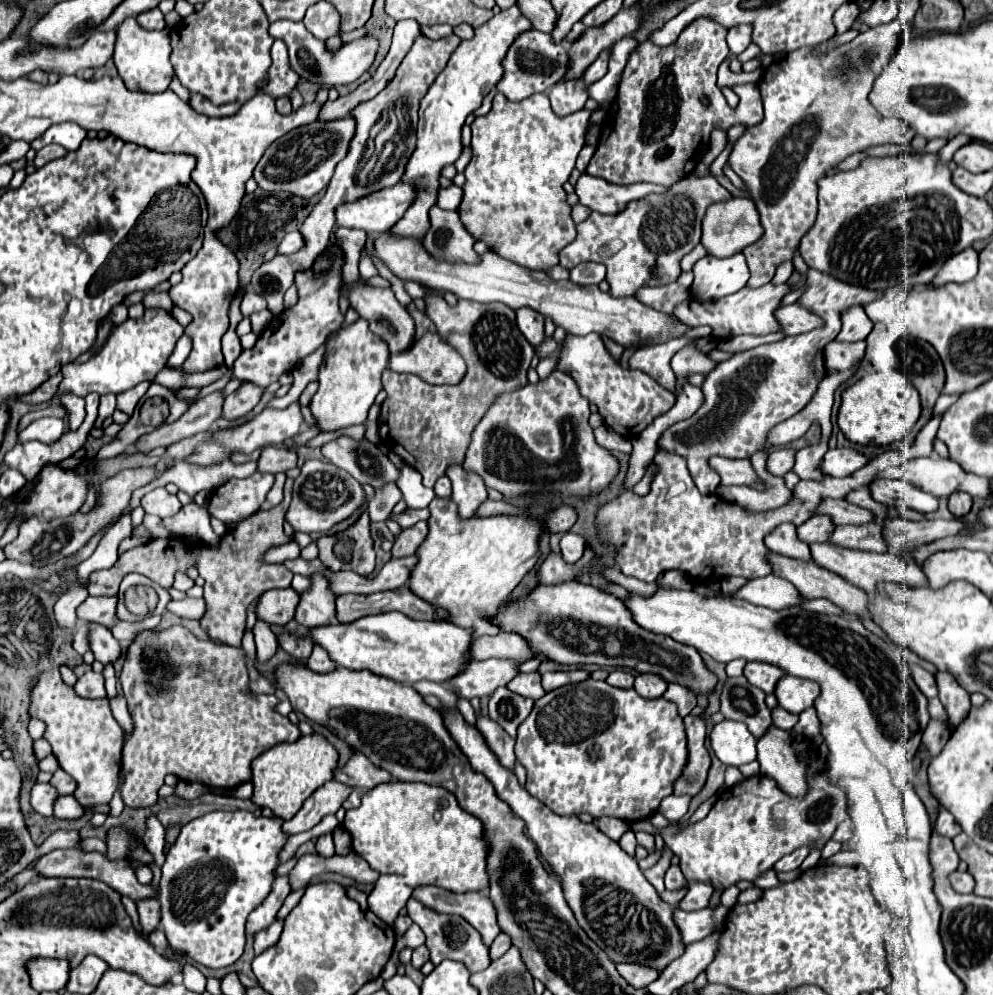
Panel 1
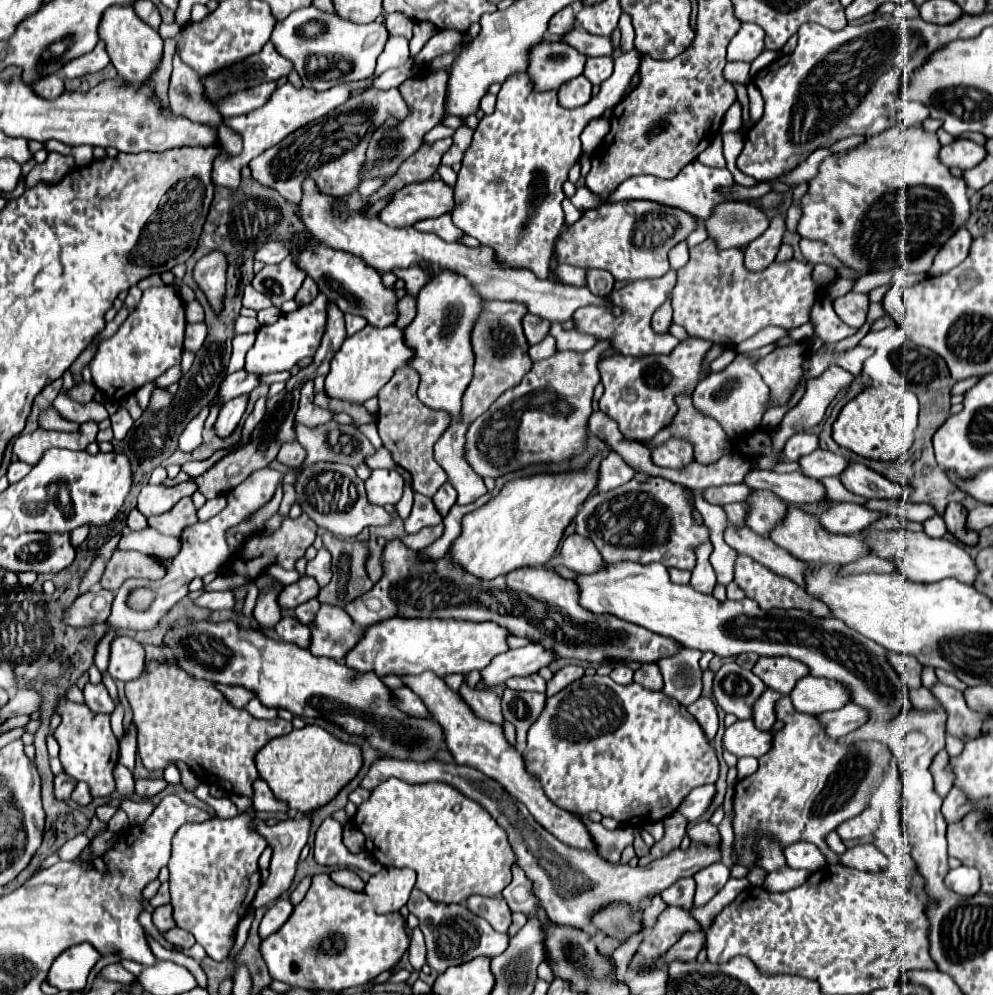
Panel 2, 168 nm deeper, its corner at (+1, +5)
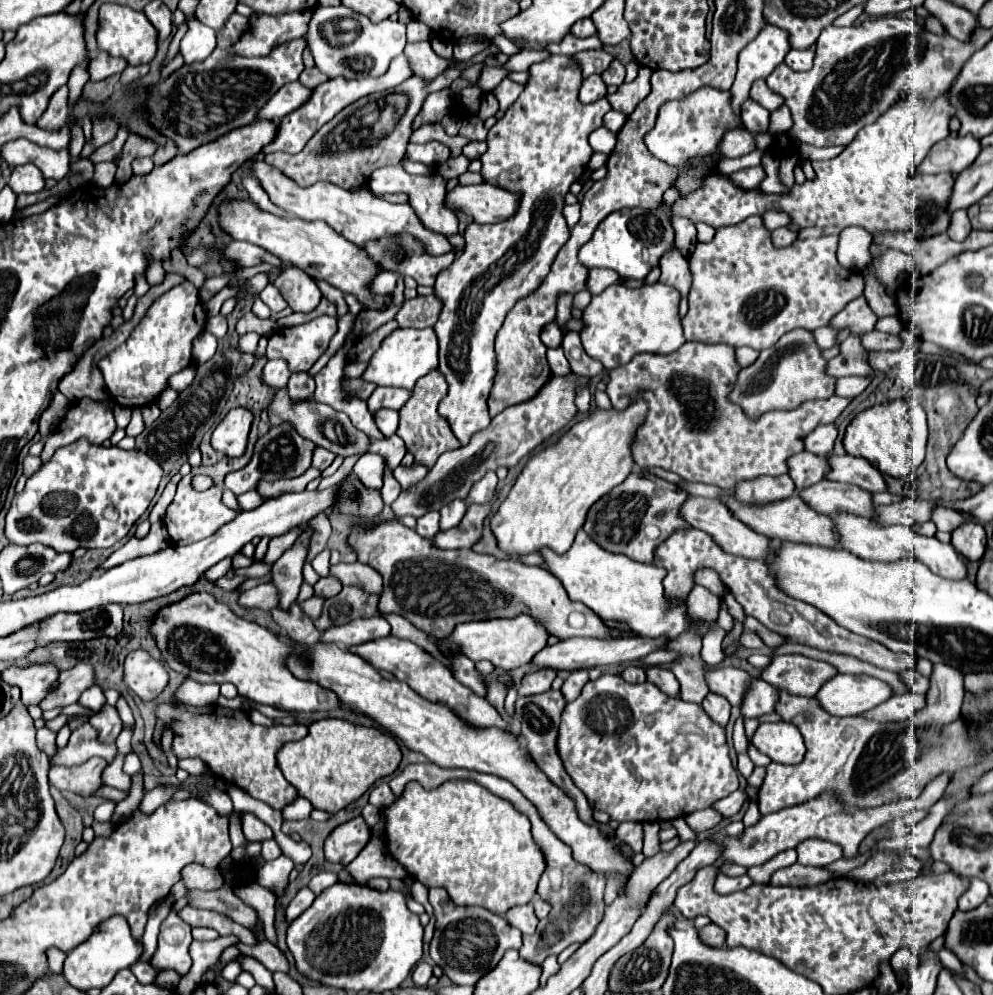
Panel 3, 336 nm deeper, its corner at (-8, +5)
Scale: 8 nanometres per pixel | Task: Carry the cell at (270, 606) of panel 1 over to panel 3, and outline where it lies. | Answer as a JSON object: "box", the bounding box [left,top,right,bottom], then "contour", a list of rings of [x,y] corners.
{"box":[314,575,342,597],"contour":[[[332,575],[322,577],[322,579],[314,585],[314,593],[324,595],[324,597],[334,597],[334,595],[338,595],[340,591],[342,591],[342,583],[340,583],[340,579],[336,579],[336,577],[332,577]]]}

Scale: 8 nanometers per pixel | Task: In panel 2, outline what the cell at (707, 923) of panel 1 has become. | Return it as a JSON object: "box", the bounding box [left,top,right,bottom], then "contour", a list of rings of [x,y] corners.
{"box":[631,907,699,971],"contour":[[[667,907],[659,917],[651,931],[647,931],[639,951],[631,959],[631,967],[635,971],[647,971],[651,969],[653,961],[667,951],[673,943],[681,939],[683,933],[699,931],[699,921],[691,915],[691,909],[685,907]]]}

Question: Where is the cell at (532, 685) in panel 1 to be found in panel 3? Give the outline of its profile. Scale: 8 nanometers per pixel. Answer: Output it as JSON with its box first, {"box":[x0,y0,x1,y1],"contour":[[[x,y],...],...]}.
{"box":[518,669,556,695],"contour":[[[540,669],[536,673],[528,673],[524,675],[520,687],[518,687],[518,695],[538,695],[538,693],[546,693],[552,685],[556,677],[554,669]]]}

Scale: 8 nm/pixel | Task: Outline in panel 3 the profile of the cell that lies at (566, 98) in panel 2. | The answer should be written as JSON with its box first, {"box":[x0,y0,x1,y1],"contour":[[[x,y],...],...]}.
{"box":[580,75,608,103],"contour":[[[590,75],[590,77],[584,79],[584,83],[580,87],[580,101],[582,103],[594,103],[594,101],[606,97],[606,93],[608,93],[608,87],[602,81],[602,77],[600,75]]]}

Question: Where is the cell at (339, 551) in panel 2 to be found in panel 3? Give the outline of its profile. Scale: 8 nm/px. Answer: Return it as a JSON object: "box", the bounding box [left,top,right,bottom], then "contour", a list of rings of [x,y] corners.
{"box":[314,587,378,631],"contour":[[[344,587],[340,595],[326,599],[322,615],[314,621],[318,631],[326,631],[334,625],[344,625],[358,617],[374,617],[378,613],[378,597],[364,595],[358,587]]]}

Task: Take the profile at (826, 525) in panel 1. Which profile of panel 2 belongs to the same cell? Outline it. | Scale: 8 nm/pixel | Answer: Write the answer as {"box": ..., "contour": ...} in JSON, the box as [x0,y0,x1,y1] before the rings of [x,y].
{"box":[819,503,881,535],"contour":[[[837,503],[819,515],[819,525],[829,533],[853,535],[871,525],[879,517],[881,515],[875,515],[875,511],[867,511],[863,505]]]}

